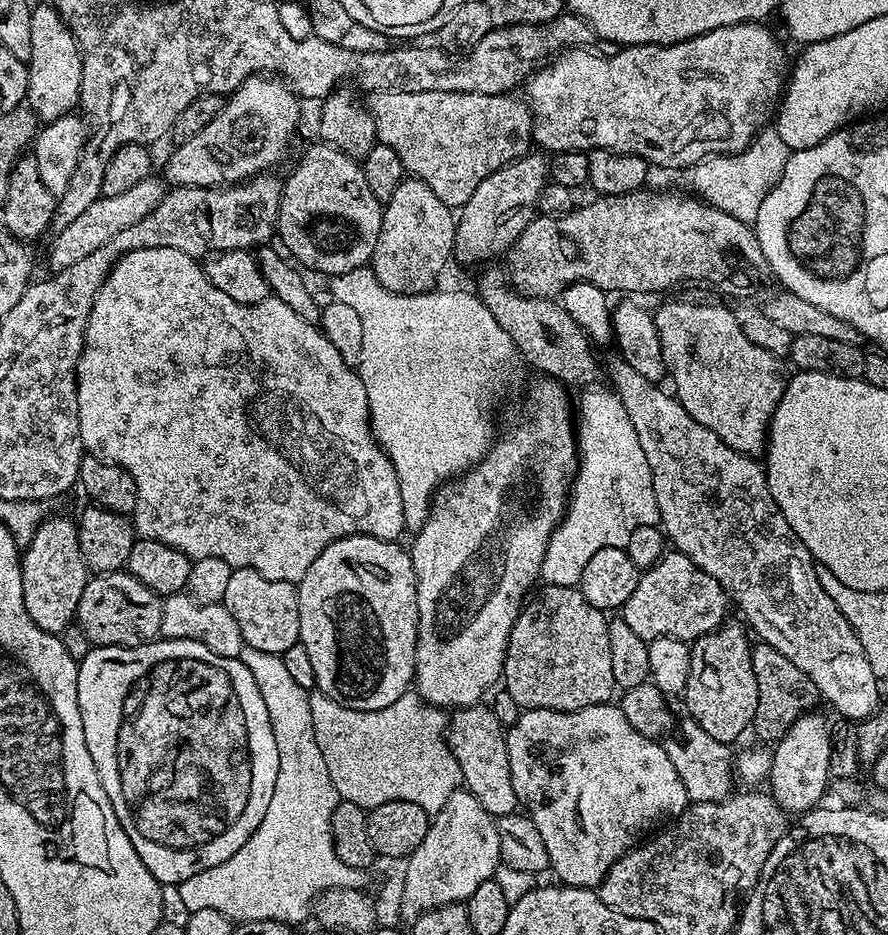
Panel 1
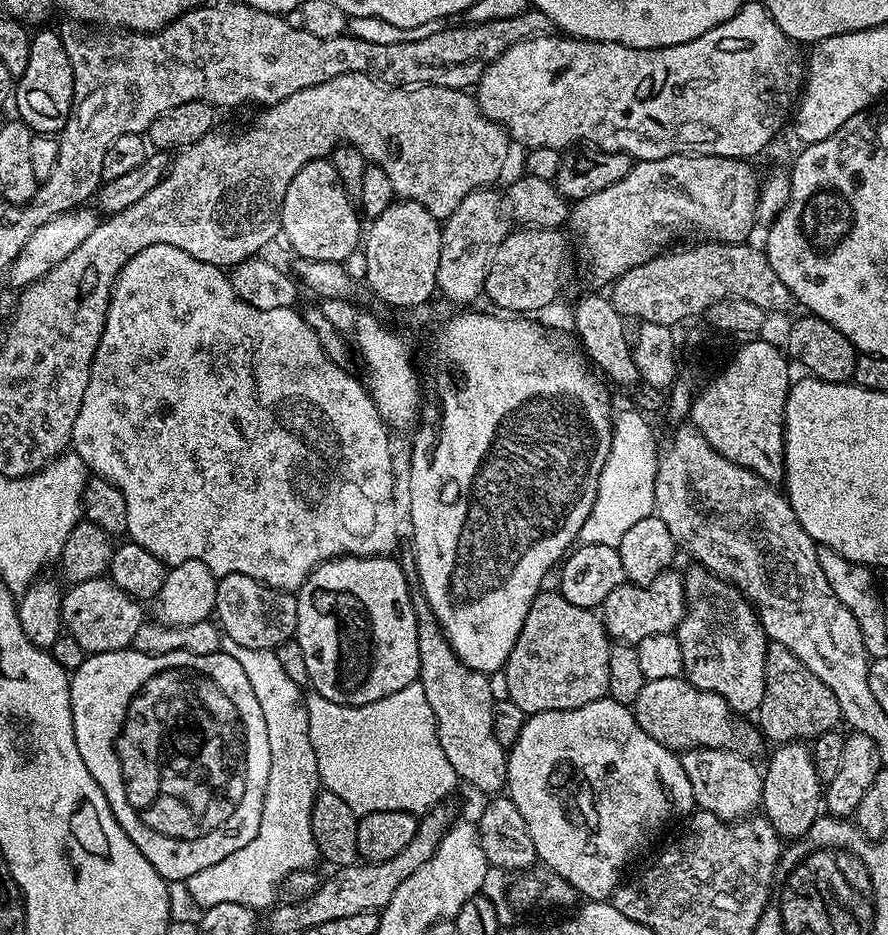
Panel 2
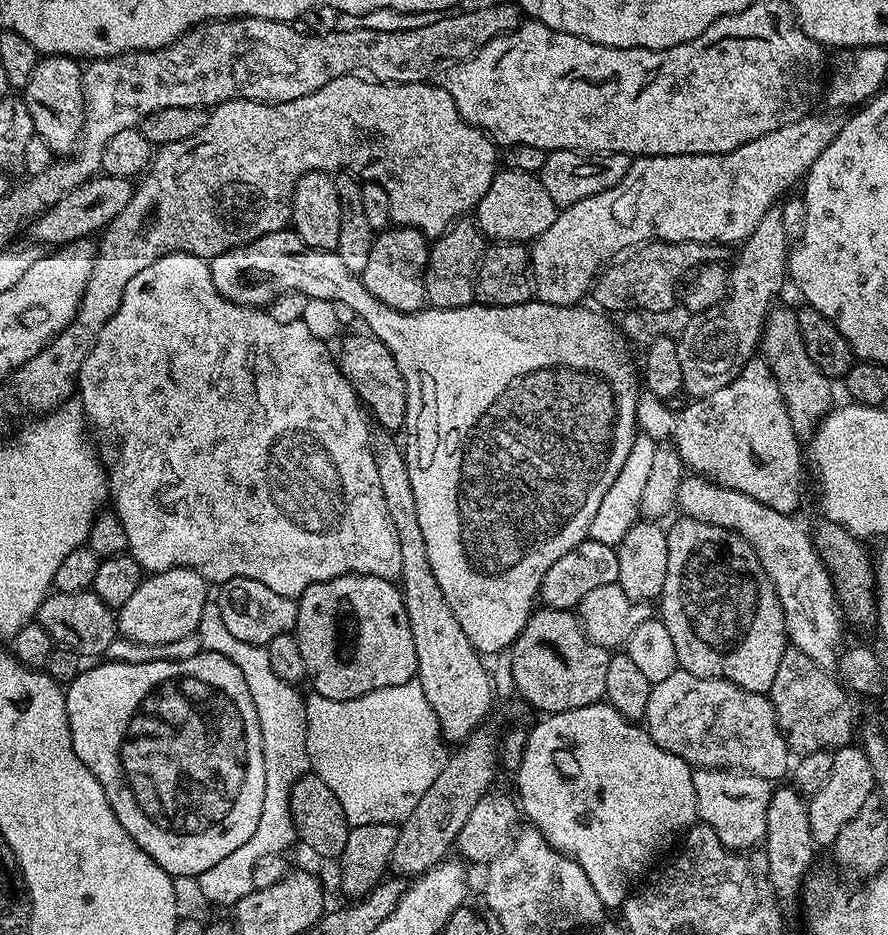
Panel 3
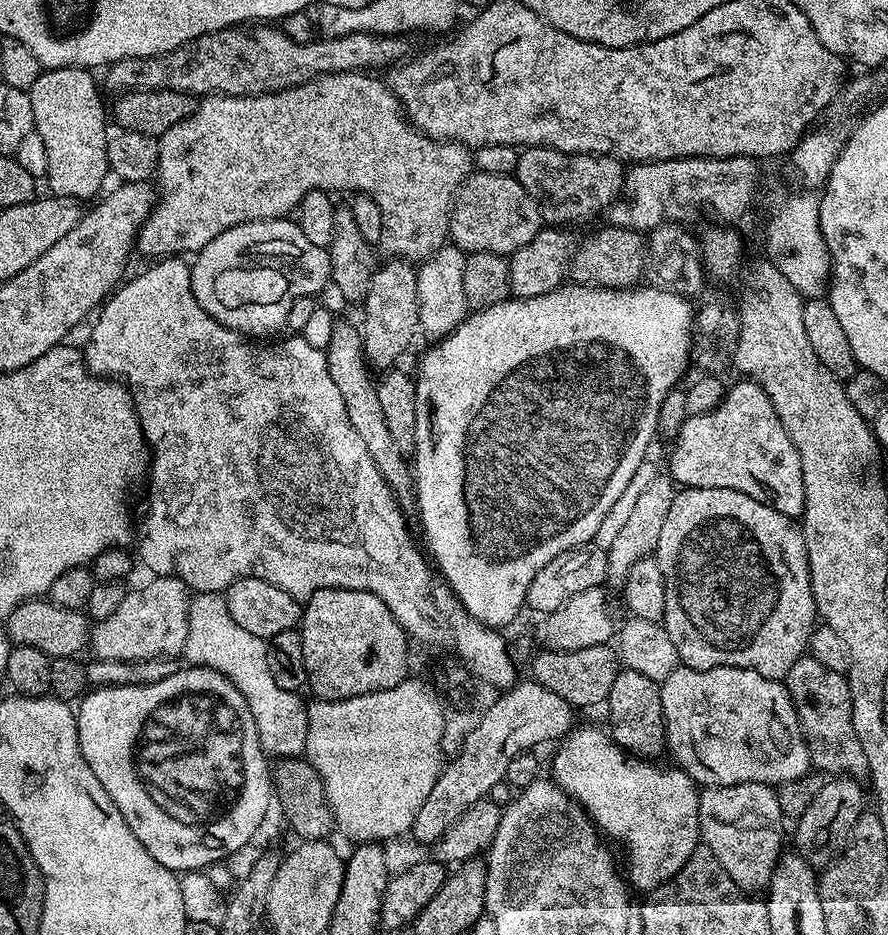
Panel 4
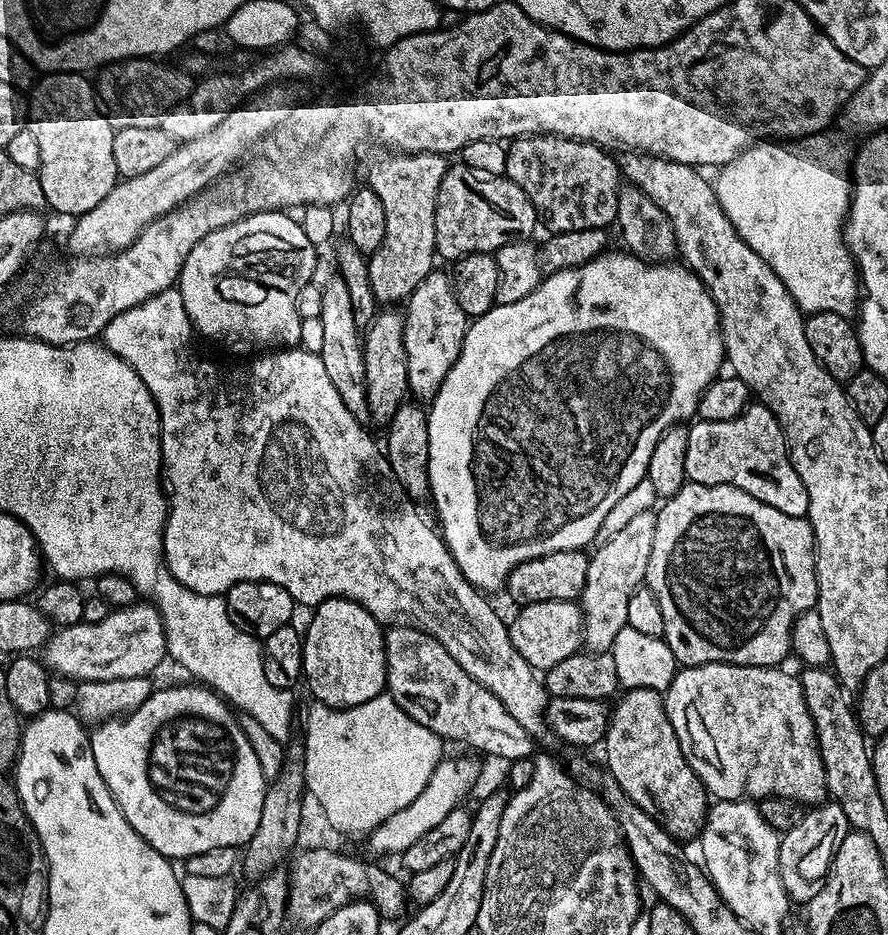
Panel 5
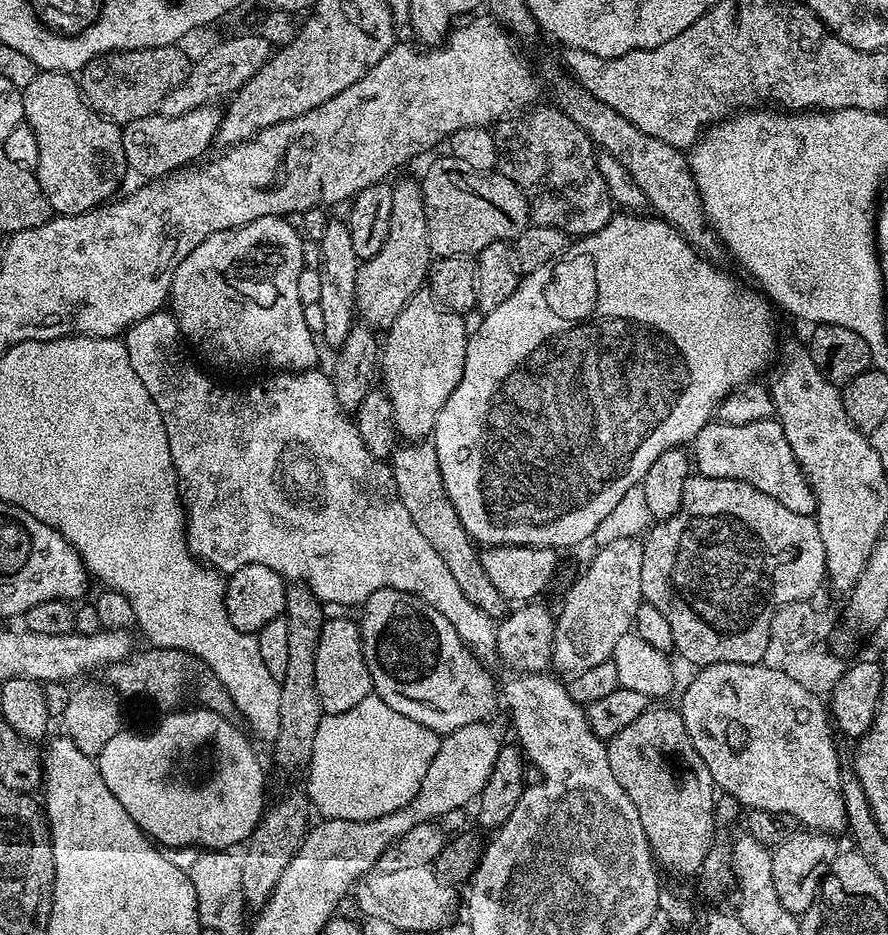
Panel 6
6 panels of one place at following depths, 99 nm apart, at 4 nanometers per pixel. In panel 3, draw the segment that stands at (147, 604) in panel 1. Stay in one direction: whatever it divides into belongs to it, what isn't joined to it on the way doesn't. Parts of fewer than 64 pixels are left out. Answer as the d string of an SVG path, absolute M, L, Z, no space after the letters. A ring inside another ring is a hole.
M91 590L74 594L53 591L36 611L35 623L40 624L46 634L50 634L53 645L74 650L81 658L100 658L106 646L118 638L116 618L114 609L106 606L106 602L102 602L102 598Z

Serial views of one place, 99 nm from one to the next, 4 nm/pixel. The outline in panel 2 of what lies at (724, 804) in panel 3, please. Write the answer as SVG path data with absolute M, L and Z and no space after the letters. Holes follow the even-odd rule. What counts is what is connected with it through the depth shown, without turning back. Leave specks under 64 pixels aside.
M689 748L680 756L682 770L690 778L690 790L696 799L696 808L702 812L718 814L723 820L743 820L761 807L764 777L761 769L751 764L742 752L725 748Z

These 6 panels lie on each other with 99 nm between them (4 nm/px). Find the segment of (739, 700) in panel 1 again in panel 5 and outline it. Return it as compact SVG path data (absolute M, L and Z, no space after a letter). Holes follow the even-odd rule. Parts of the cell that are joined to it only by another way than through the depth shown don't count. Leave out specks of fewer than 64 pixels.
M686 482L678 490L678 494L667 497L659 505L656 512L657 526L654 533L654 544L651 547L649 556L649 565L646 566L646 572L643 583L654 594L654 598L658 598L658 607L662 610L662 622L664 623L664 639L670 646L670 650L674 654L677 665L685 668L693 668L699 664L741 664L742 666L762 666L763 668L775 668L783 665L784 659L789 659L792 650L792 627L796 619L803 612L811 612L816 607L816 595L818 594L818 582L816 581L816 539L812 533L812 524L803 516L791 516L790 514L782 514L782 510L774 510L774 506L766 506L766 502L758 502L758 498L754 498L754 494L746 494L746 490L738 490L734 486L726 486L719 484L718 486L710 486L709 484L693 484Z

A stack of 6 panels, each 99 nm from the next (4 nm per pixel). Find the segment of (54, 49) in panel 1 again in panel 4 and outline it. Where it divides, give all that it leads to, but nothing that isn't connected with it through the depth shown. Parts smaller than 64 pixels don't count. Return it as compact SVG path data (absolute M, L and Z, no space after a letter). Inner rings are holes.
M49 68L41 71L38 82L34 82L27 92L34 110L34 130L42 142L46 142L47 191L53 196L77 202L91 201L103 186L104 179L110 176L110 131L104 125L106 108L100 105L100 92L92 76L95 75L87 68Z

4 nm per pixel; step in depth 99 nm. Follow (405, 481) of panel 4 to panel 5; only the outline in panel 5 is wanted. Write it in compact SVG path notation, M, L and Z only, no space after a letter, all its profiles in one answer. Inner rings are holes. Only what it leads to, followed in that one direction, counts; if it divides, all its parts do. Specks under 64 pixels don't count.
M332 274L322 284L322 310L320 318L323 327L323 347L320 352L322 366L326 366L326 375L334 385L334 390L342 397L342 402L350 414L361 422L369 419L366 402L366 366L364 365L364 346L362 329L354 322L354 305L350 303L350 290L342 282L339 274Z

